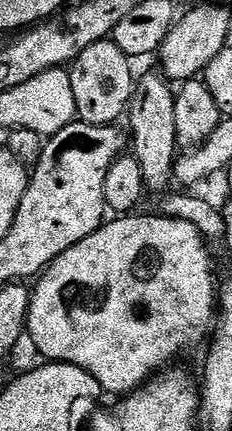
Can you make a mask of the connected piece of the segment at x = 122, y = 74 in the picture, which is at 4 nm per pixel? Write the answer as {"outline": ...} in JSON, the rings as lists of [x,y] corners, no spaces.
{"outline":[[[107,38],[88,46],[69,65],[70,81],[72,82],[72,94],[76,98],[77,119],[83,124],[95,124],[96,126],[111,126],[119,123],[118,119],[127,115],[130,102],[134,99],[136,87],[136,75],[131,57],[116,46],[113,39]]]}

